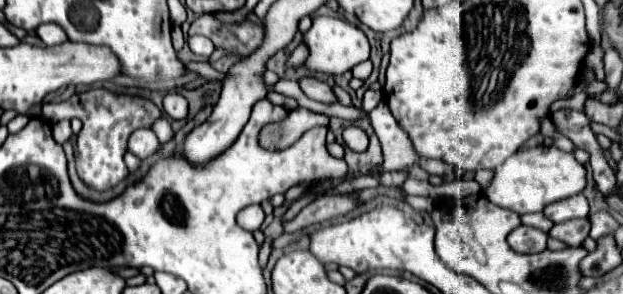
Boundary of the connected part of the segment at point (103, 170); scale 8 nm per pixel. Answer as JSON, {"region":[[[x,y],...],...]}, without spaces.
{"region":[[[89,89],[85,93],[75,93],[63,103],[43,103],[42,117],[55,124],[62,118],[77,118],[83,121],[83,129],[77,135],[77,173],[93,189],[109,189],[123,181],[129,169],[123,163],[123,153],[127,149],[129,135],[139,127],[151,127],[151,123],[161,117],[161,111],[153,101],[133,95],[115,95],[107,89]]]}

